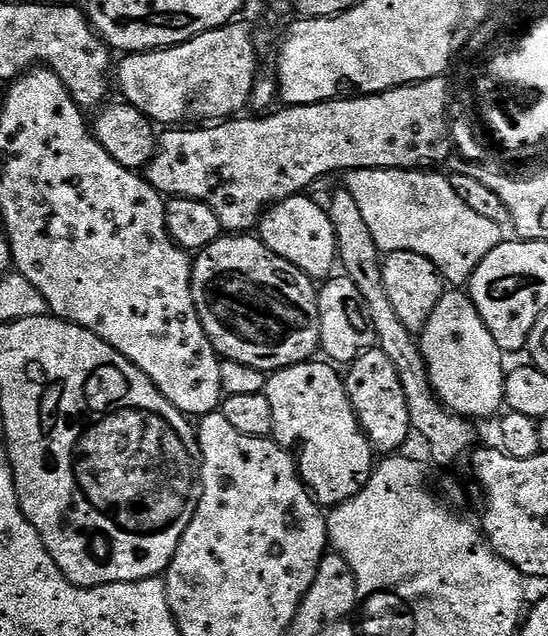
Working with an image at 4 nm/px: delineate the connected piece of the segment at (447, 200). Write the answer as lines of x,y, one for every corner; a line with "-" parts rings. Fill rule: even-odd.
390,167
358,169
343,176
343,186
350,197
354,197
366,220
366,229
370,229
370,237
374,237
381,253
418,253
429,259
449,284
467,284
480,262
502,241
501,224
486,221
486,217
474,213
474,209
454,193
447,178
426,172
424,169
401,171

